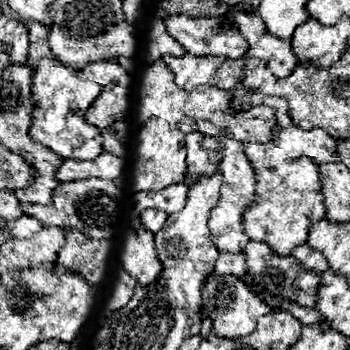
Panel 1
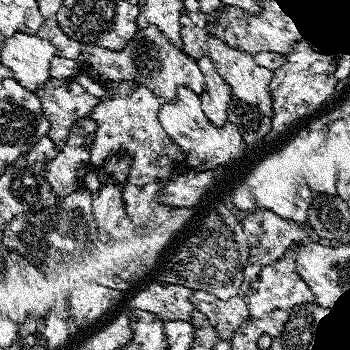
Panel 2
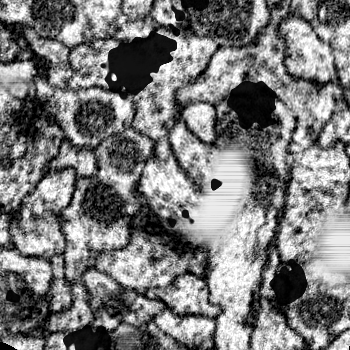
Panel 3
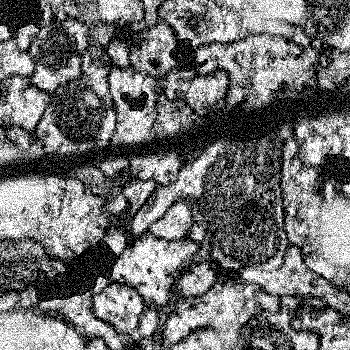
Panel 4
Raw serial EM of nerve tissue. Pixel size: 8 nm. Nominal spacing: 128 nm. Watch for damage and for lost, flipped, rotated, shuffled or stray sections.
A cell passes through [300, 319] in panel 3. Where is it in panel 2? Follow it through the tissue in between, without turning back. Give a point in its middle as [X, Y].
[40, 349]

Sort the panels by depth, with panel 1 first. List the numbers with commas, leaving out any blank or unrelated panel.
1, 3, 2, 4

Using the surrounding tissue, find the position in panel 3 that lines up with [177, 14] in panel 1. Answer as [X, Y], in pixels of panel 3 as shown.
[155, 338]

